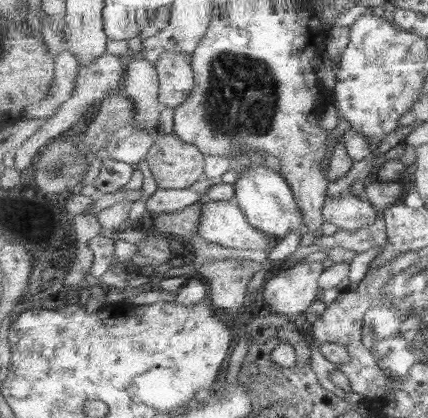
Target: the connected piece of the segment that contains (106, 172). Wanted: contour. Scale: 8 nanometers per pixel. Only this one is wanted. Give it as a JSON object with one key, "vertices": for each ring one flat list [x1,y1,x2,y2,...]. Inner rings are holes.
{"vertices":[[106,158,100,169,100,173,92,185,96,188,97,193,113,194,122,190,134,174,134,166,120,160]]}

